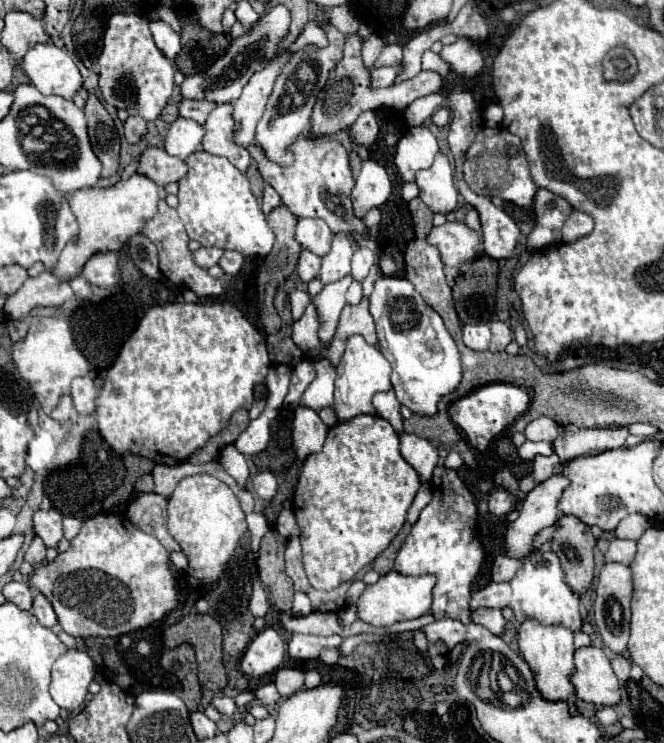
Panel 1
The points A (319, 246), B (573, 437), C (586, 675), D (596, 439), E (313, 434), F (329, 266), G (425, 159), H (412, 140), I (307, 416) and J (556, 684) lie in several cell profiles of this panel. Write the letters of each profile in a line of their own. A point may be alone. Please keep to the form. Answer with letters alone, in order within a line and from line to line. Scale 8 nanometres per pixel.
A
B D
C
E I
F
G H
J

